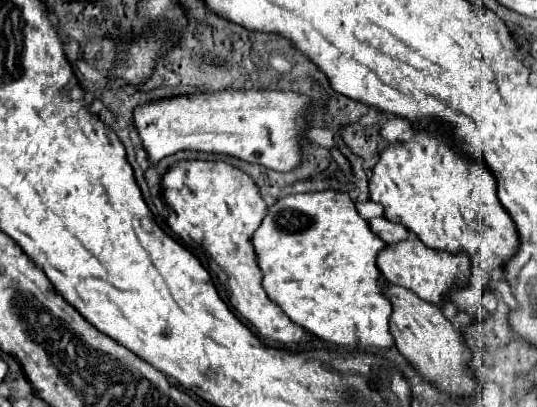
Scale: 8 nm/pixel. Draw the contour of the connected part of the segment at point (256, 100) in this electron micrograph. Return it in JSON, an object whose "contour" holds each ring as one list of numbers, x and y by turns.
{"contour":[[235,91,199,93,141,105,135,109,135,129,143,139,151,163,179,151,223,153,235,159,257,163,273,171,291,171,299,165,301,137,295,131,297,117,303,117,307,97,293,91]]}

